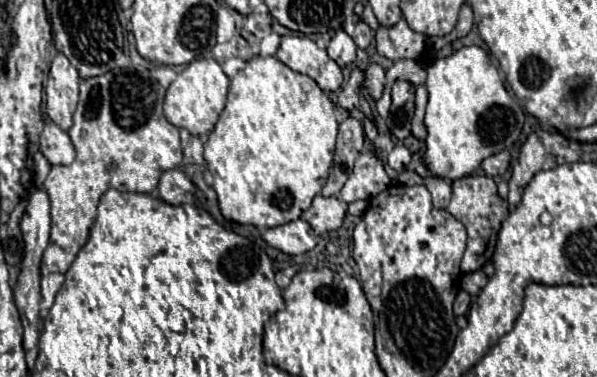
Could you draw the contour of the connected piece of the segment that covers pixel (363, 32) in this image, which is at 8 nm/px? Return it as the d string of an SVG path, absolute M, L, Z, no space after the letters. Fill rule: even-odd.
M358 22L356 24L356 30L354 30L354 42L356 42L356 46L358 48L362 48L362 50L366 50L368 46L370 46L370 42L372 42L372 38L374 38L374 32L370 30L370 26L366 24L366 22Z

